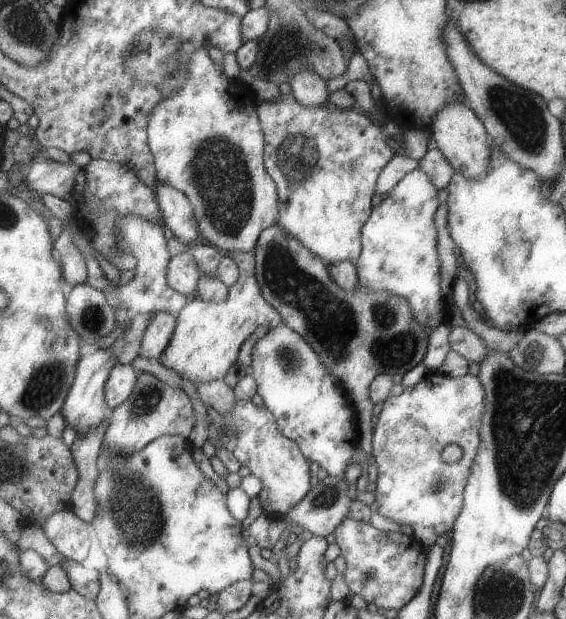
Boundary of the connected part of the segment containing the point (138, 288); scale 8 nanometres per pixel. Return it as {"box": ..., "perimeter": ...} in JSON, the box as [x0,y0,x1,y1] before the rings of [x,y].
{"box":[73,216,190,319],"perimeter":[[[140,216],[120,217],[115,226],[120,229],[120,237],[128,243],[131,255],[136,259],[133,277],[127,284],[115,285],[112,288],[112,283],[104,276],[100,262],[94,259],[94,249],[91,247],[88,235],[76,227],[74,228],[73,240],[86,256],[87,266],[89,267],[89,283],[107,294],[109,302],[115,309],[120,306],[128,308],[130,319],[135,317],[137,313],[154,314],[155,312],[165,311],[179,314],[190,303],[188,302],[190,299],[186,297],[186,294],[181,294],[169,284],[168,268],[173,257],[170,256],[170,251],[168,251],[168,239],[164,235],[164,229]]]}

